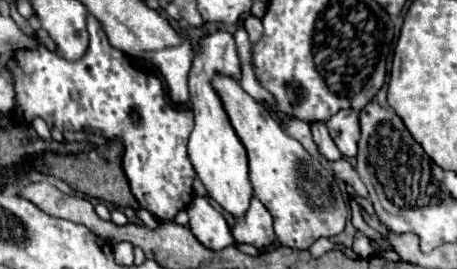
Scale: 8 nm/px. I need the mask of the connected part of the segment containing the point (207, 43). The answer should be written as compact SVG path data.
M214 32L208 34L202 40L202 50L194 58L194 66L190 70L190 106L196 118L196 126L190 134L188 142L188 156L192 160L192 166L196 170L196 176L206 186L212 200L216 200L226 212L230 212L234 218L242 218L246 210L250 208L252 200L252 186L248 180L248 158L246 150L236 136L222 102L214 88L210 86L210 78L214 74L226 74L232 78L240 78L240 60L234 44L234 36L226 32Z

